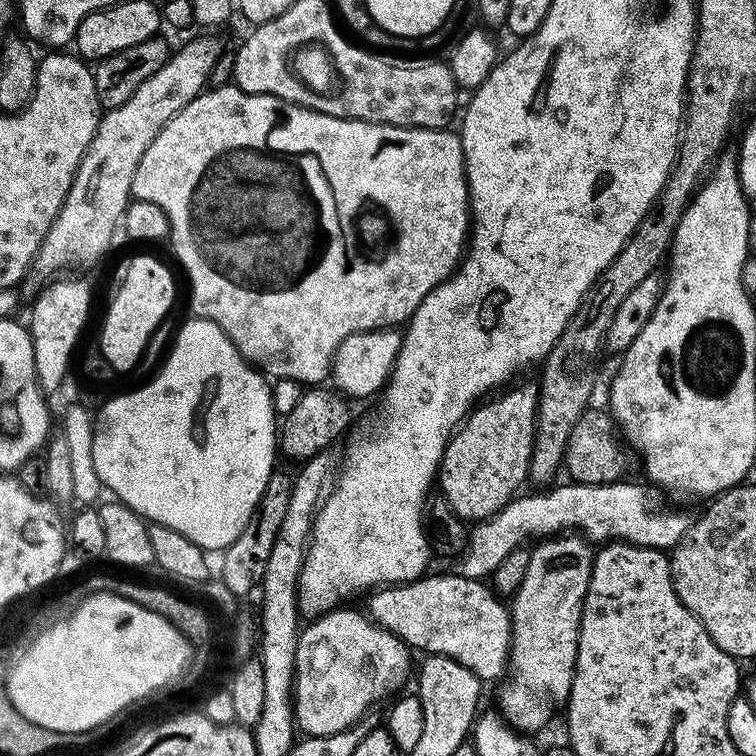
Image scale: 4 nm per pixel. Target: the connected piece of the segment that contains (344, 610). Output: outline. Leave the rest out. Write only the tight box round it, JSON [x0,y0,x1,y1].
[292,606,414,737]

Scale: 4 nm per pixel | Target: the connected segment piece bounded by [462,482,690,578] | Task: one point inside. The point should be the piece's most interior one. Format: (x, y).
(620, 512)

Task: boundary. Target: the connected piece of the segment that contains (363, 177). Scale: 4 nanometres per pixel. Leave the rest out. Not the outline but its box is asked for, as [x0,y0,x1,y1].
[132,86,470,386]

